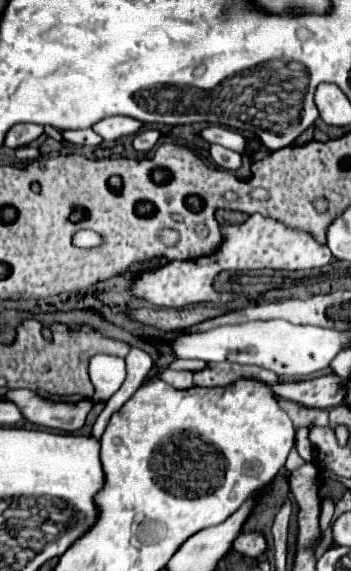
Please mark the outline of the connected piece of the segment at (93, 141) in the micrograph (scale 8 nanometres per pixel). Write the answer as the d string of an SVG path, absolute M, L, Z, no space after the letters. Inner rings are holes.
M75 129L75 131L63 131L63 139L73 145L89 145L97 147L103 139L93 129Z

